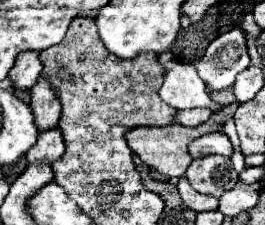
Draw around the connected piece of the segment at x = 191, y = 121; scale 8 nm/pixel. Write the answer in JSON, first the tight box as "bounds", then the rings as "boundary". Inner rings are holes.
{"bounds":[174,109,212,127],"boundary":[[[182,109],[182,111],[176,111],[174,123],[180,123],[184,127],[196,127],[204,123],[210,115],[212,115],[212,109]]]}

